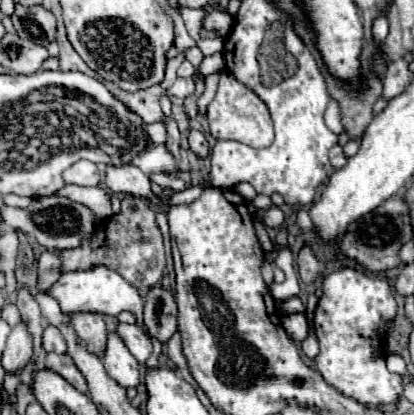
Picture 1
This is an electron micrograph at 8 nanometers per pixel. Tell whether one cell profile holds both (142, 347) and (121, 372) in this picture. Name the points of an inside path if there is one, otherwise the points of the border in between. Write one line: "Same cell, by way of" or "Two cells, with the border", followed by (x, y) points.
Two cells, with the border (116, 330), (119, 337), (122, 337), (124, 344), (126, 344), (126, 348), (132, 353), (132, 356), (141, 363)

